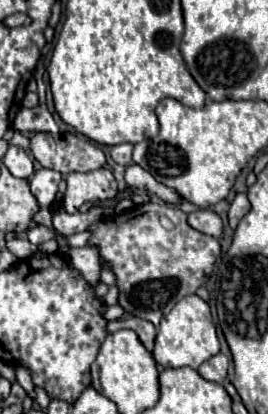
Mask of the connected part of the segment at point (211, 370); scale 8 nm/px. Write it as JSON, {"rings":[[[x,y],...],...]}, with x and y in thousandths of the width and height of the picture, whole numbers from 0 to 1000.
{"rings":[[[813,853],[799,857],[791,867],[761,872],[746,886],[739,886],[739,901],[776,915],[776,920],[799,920],[799,925],[828,925],[843,915],[843,896],[851,896],[851,867]]]}

